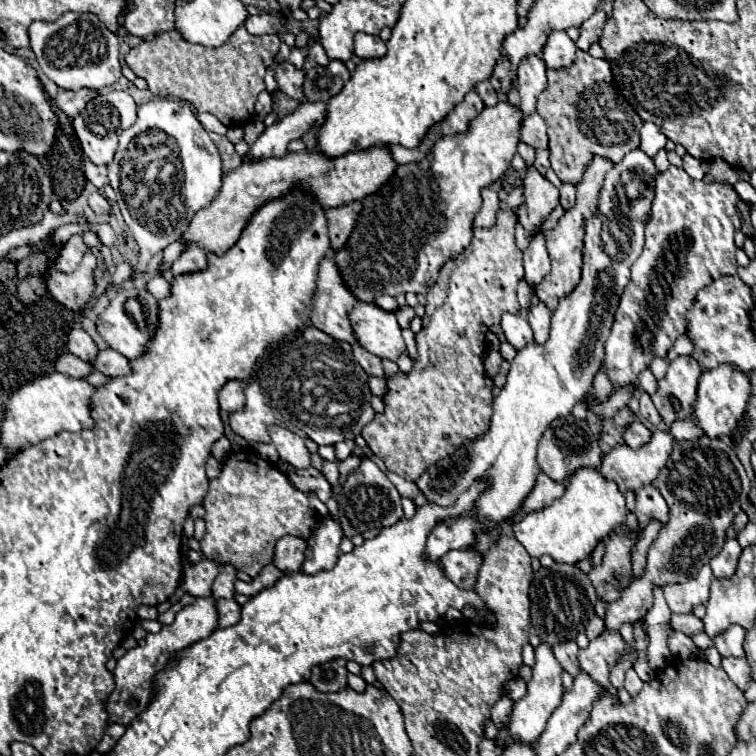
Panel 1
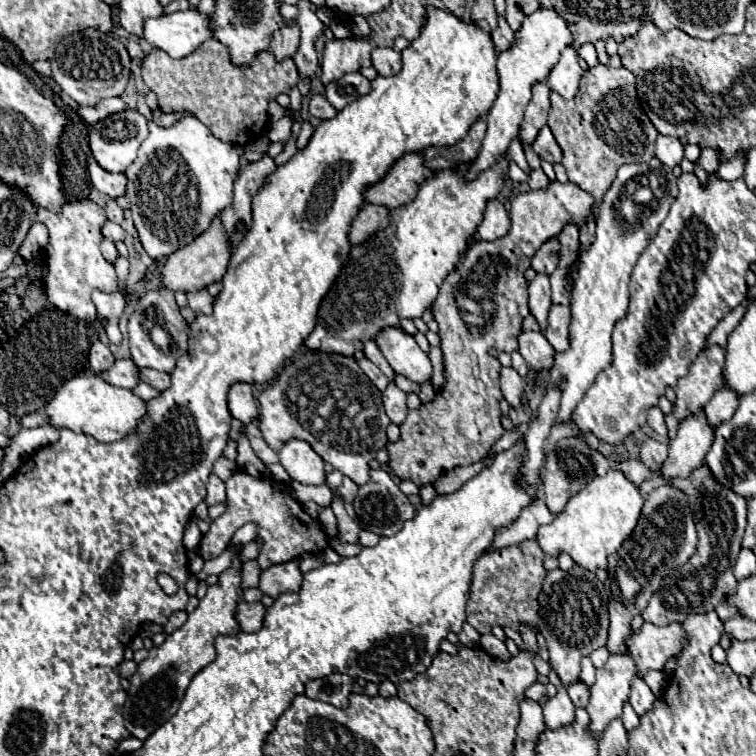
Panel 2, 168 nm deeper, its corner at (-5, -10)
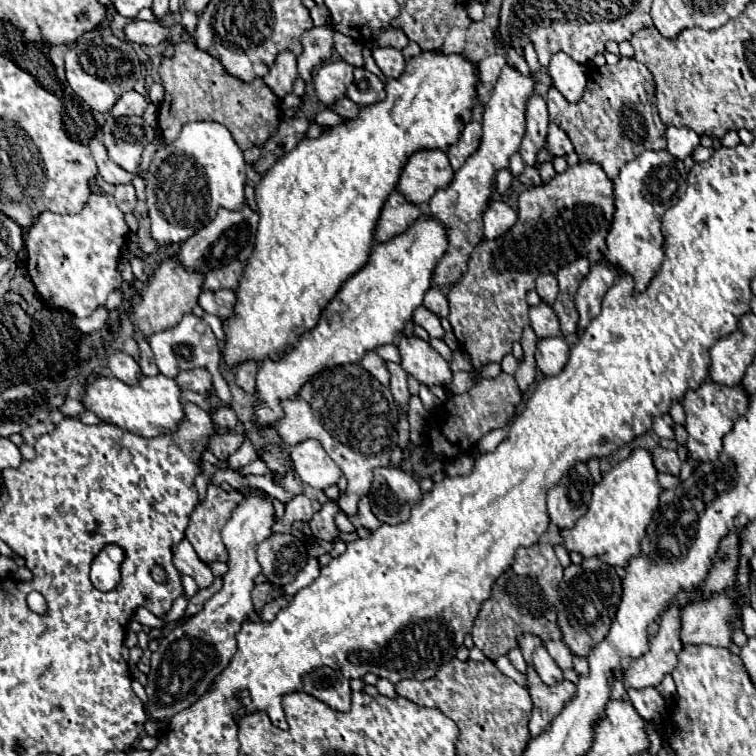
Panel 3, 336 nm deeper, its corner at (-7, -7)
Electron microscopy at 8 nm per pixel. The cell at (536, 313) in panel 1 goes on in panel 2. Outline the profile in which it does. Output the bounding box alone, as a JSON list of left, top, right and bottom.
[543,304,571,352]

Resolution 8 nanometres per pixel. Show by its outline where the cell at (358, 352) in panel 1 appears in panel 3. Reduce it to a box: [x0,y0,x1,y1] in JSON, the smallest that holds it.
[361,351,389,387]

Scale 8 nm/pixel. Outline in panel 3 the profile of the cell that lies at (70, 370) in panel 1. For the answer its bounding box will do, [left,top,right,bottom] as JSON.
[137,333,159,375]

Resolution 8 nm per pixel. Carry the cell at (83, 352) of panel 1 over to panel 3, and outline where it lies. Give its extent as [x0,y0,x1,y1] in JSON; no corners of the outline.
[107,351,139,383]

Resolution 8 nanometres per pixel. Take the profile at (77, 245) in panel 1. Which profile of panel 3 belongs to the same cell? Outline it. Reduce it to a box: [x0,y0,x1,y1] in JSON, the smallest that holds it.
[27,193,127,317]

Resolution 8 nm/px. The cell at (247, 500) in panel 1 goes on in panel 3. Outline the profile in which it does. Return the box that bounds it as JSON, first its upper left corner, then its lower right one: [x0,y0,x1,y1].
[185,487,244,563]

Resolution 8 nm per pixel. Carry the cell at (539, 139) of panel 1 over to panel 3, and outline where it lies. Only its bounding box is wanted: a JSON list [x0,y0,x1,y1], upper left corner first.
[547,123,573,157]

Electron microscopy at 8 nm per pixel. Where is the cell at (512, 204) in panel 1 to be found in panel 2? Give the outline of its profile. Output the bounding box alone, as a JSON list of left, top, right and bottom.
[508,137,531,174]

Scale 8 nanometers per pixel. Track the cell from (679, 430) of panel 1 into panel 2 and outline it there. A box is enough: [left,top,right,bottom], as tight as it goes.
[705,388,739,426]

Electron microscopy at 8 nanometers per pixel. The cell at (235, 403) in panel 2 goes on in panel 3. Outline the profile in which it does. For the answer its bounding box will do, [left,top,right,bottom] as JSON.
[235,361,259,393]

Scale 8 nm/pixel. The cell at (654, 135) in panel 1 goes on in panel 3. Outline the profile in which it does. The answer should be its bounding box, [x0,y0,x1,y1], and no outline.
[667,127,699,159]

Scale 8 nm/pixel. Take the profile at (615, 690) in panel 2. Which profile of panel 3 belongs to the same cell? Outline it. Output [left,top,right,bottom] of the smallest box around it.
[623,607,681,689]

